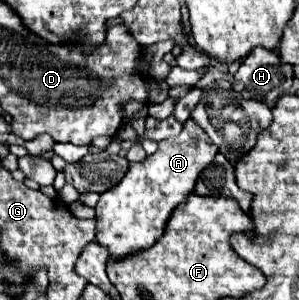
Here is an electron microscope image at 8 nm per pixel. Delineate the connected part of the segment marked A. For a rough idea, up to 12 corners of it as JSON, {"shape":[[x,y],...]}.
{"shape":[[189,119],[95,205],[109,259],[159,241],[217,147]]}

